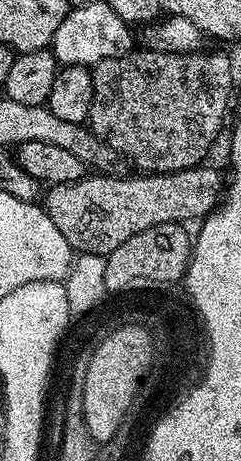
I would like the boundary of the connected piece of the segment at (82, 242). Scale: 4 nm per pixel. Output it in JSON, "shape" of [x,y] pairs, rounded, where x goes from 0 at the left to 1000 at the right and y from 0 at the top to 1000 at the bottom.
{"shape":[[[859,362],[772,364],[759,373],[560,377],[577,382],[544,382],[531,390],[506,390],[494,377],[361,377],[320,395],[207,401],[170,443],[220,490],[270,508],[295,540],[328,551],[365,547],[440,560],[469,542],[485,542],[485,534],[502,534],[502,525],[519,525],[519,516],[552,516],[552,508],[585,508],[585,499],[618,499],[618,490],[759,486],[776,477],[822,479],[871,469],[917,440],[934,390],[909,384],[900,367]]]}

